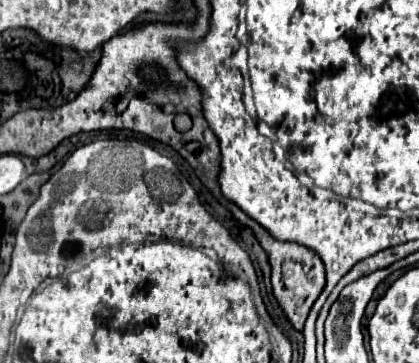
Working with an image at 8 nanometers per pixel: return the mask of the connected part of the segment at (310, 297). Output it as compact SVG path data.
M218 194L218 200L234 214L234 218L236 218L240 224L250 226L250 228L256 232L262 248L266 250L266 254L268 254L270 260L272 260L270 264L272 264L272 290L274 290L274 296L278 298L284 314L286 314L288 320L292 322L292 326L294 326L296 330L302 330L302 326L304 326L304 322L306 322L306 316L308 316L312 304L316 302L316 298L320 296L320 292L324 290L324 284L326 284L324 264L320 262L320 256L318 256L314 250L308 250L308 248L304 248L304 246L300 246L300 244L296 244L296 242L280 242L280 240L272 238L258 222L254 222L250 216L246 216L236 204L228 202L228 200L222 198L220 194Z

